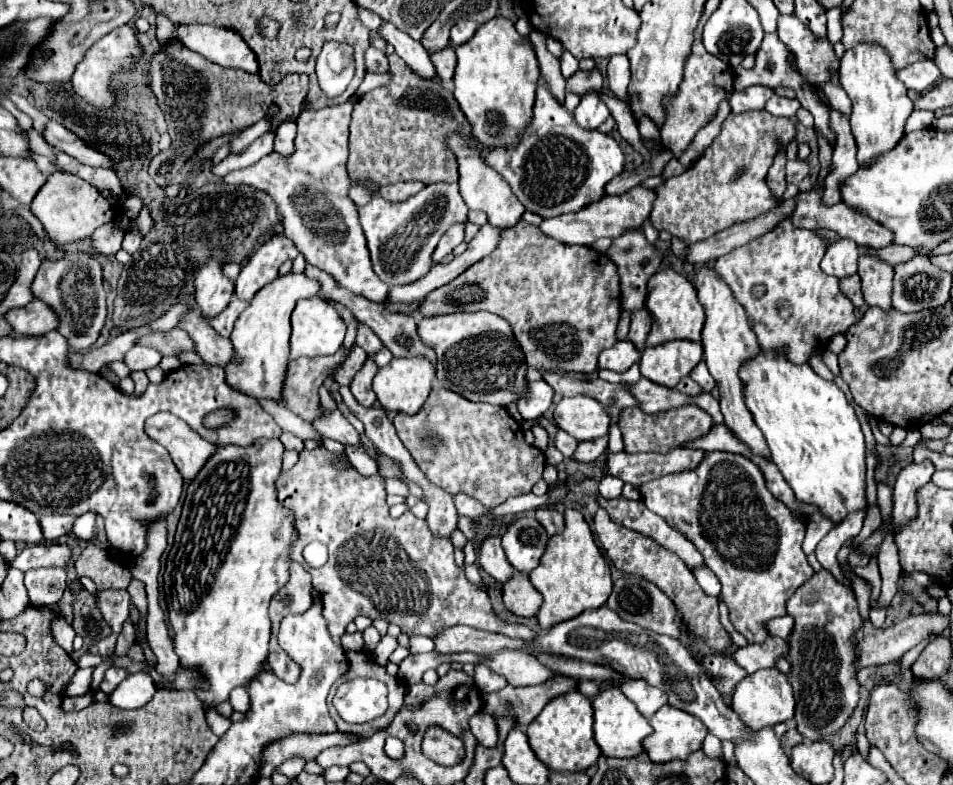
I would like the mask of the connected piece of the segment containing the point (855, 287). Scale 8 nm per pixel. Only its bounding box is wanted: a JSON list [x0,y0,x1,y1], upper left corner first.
[839,274,863,308]

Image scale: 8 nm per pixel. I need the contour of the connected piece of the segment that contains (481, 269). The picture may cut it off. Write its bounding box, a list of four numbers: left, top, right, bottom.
[417,220,621,372]

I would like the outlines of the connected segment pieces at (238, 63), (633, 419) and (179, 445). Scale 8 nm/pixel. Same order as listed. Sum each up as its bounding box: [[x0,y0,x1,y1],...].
[[177,24,259,74],[619,404,713,452],[145,412,215,480]]

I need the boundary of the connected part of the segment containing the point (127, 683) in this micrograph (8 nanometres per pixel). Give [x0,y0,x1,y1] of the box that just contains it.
[109,674,157,710]

